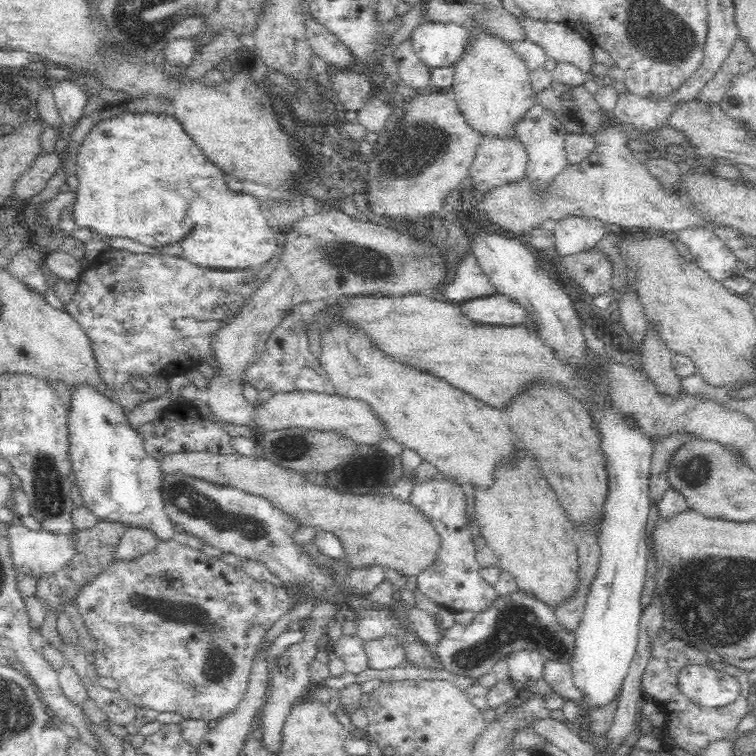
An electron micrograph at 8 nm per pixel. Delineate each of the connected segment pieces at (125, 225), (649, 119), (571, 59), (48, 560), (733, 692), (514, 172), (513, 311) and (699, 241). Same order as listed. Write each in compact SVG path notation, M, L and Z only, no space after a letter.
M124 113L100 121L82 143L75 174L79 179L73 210L75 223L104 239L124 238L152 248L181 242L182 256L191 265L224 272L258 271L281 248L274 225L263 214L262 203L246 193L231 191L225 183L225 172L208 159L172 113Z
M623 86L618 89L618 98L614 114L624 122L635 124L638 128L650 130L664 125L668 116L668 108L674 106L672 101L664 101L659 105L648 101L646 97L630 93Z
M516 18L516 23L529 42L540 46L550 60L570 63L585 74L591 74L596 66L594 46L584 41L580 34L566 24L530 18Z
M16 521L10 524L8 534L5 535L8 538L8 551L16 579L28 576L38 582L50 576L51 573L60 571L74 555L74 550L70 547L71 542L69 542L71 536L51 536L40 531L30 532Z
M688 665L677 674L680 696L702 708L720 708L738 698L736 678L709 665Z
M482 137L468 170L474 190L487 190L522 178L527 166L526 150L520 140Z
M502 294L474 298L458 304L460 313L476 324L514 326L526 323L526 313Z
M686 229L680 231L677 238L685 243L690 258L715 281L735 275L736 257L714 232Z

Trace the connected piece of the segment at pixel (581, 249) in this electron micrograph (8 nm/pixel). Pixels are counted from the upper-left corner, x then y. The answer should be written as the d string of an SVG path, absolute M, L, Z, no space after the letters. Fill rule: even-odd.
M572 217L560 221L553 233L556 252L562 260L594 249L605 237L606 229L600 221Z

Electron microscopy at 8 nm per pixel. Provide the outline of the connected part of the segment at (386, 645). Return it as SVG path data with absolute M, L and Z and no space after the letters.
M385 633L379 638L364 644L369 658L370 668L388 670L407 664L408 643L406 638L400 639L396 633Z

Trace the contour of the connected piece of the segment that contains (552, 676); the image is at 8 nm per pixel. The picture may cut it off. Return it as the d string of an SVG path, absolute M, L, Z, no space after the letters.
M542 658L543 679L545 679L553 690L573 702L580 700L580 691L576 689L573 683L573 672L571 666L558 660Z

